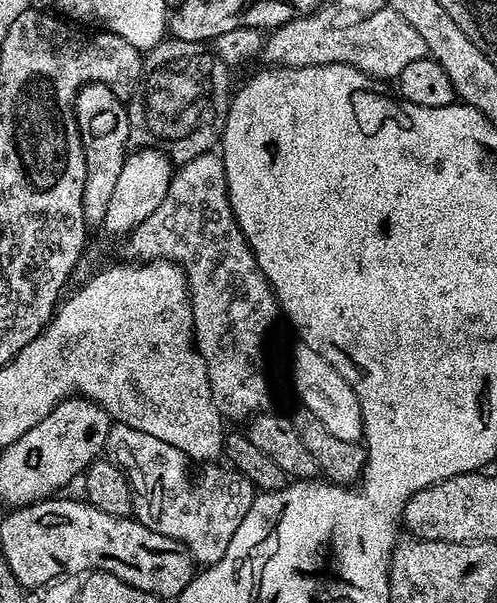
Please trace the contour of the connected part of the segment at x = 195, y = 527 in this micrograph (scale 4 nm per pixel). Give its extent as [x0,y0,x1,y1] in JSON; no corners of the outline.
[106,423,257,566]

